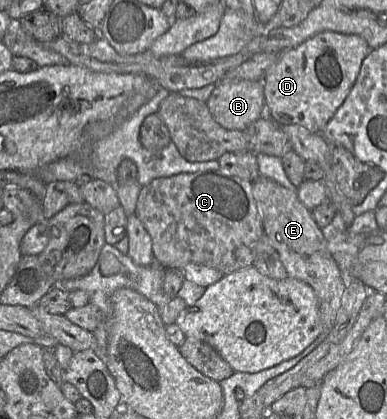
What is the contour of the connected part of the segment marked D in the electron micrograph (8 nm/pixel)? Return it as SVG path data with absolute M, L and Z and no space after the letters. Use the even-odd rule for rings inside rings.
M333 31L318 33L280 55L263 79L265 110L278 125L298 125L312 133L322 133L327 122L346 99L359 74L362 61L370 52L367 42L355 34Z

